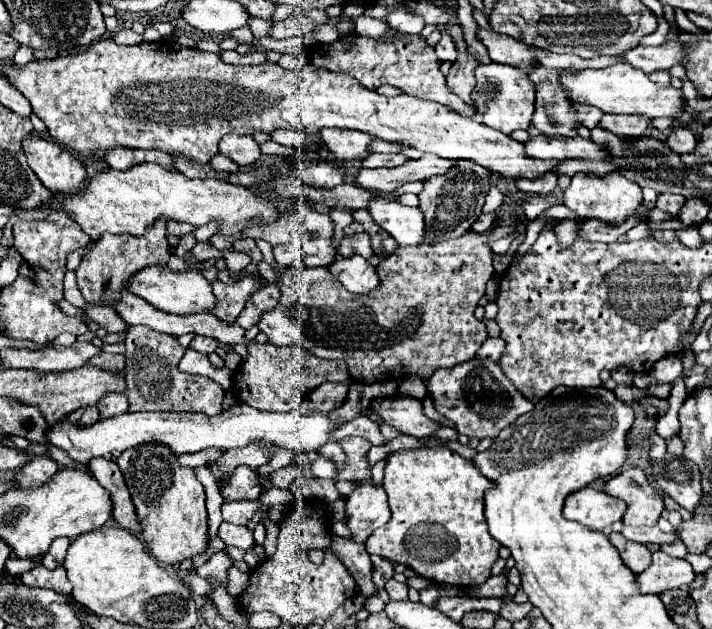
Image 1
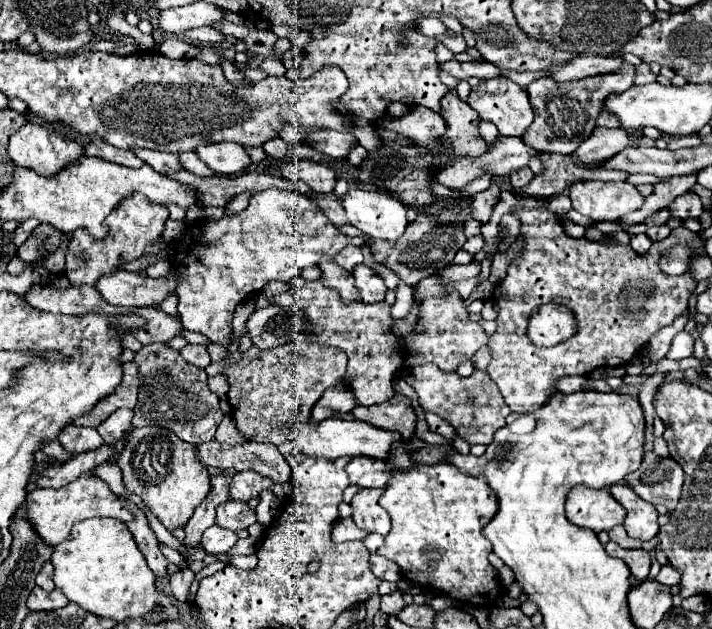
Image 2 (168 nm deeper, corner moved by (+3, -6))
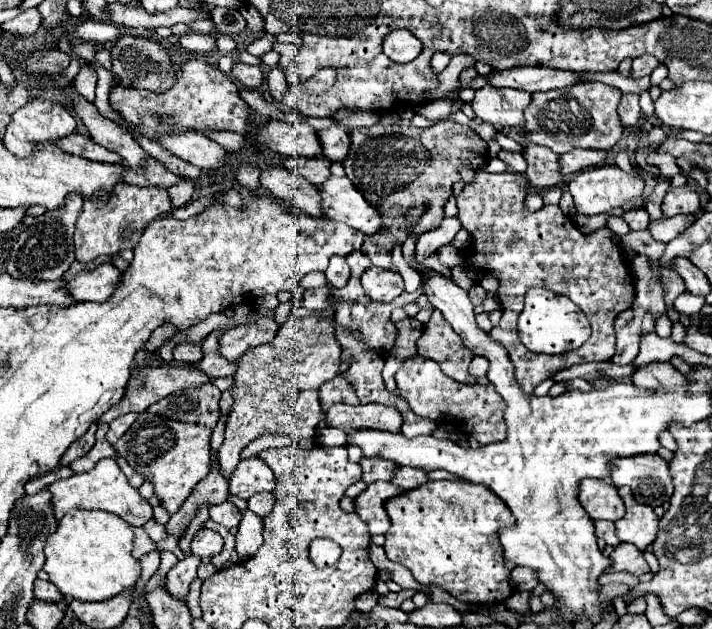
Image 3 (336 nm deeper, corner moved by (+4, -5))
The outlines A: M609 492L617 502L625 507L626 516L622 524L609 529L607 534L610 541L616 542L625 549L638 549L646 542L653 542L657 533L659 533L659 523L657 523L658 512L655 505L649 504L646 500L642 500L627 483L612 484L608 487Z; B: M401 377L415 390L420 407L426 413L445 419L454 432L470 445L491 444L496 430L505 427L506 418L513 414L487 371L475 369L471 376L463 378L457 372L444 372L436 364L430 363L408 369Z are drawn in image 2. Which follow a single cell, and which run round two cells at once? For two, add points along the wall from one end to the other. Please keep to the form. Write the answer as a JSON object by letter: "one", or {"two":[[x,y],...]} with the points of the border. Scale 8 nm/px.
{"A":{"two":[[622,524],[628,535],[639,539],[643,543]]},"B":"one"}

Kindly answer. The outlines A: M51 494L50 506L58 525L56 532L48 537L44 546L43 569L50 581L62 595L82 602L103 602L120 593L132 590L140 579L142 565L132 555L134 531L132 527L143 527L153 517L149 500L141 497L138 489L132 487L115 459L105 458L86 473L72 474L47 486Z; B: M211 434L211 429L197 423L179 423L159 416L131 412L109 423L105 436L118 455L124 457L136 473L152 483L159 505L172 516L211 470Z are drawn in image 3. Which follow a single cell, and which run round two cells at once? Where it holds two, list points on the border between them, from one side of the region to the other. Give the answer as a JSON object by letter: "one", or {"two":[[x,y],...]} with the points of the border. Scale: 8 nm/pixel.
{"A":{"two":[[59,522],[72,508],[82,508],[112,512],[132,526]]},"B":{"two":[[139,414],[127,431],[113,444]]}}

